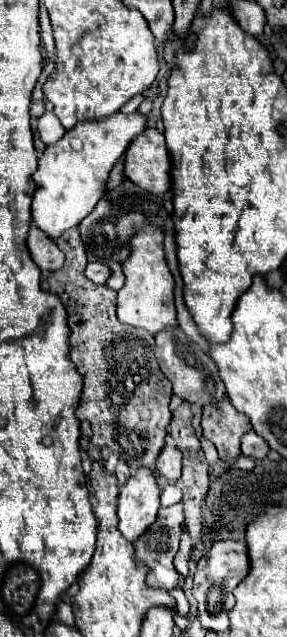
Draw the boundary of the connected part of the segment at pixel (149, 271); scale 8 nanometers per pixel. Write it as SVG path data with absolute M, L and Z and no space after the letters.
M139 229L135 241L131 241L131 257L123 263L125 285L117 291L117 317L149 333L157 333L165 327L177 325L175 305L173 305L173 275L165 263L163 255L163 231L161 229Z

